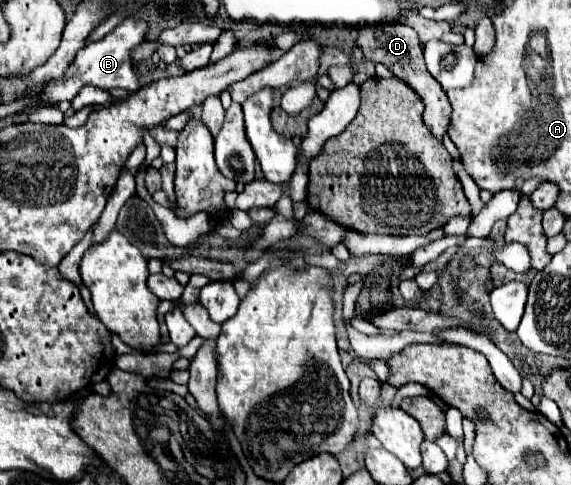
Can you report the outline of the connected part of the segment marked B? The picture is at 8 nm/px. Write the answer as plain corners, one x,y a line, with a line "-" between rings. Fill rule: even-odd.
127,18
123,24
119,24
113,32
109,32
103,40
97,42
89,42
75,58
73,66
69,66
69,70
53,80
49,86
45,86
43,94
45,100
37,106
47,106
47,104
59,104
61,100
73,100
77,96
77,92
81,90
81,86
97,86
103,90
111,90
111,88
123,88
129,92
135,92
139,88
137,76
133,72
133,62
131,62
131,52
145,40
145,34
149,30
149,20
145,18

